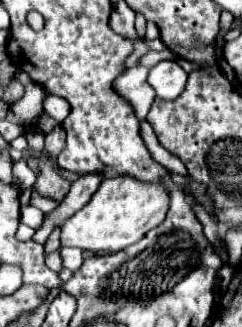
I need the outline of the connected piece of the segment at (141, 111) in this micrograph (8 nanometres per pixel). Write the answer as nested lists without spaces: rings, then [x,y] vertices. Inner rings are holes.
[[[132,67],[132,69],[126,69],[122,77],[118,77],[118,81],[112,85],[114,91],[120,93],[120,97],[132,105],[138,121],[146,117],[148,109],[156,99],[156,93],[154,89],[150,89],[146,77],[148,77],[146,67]]]

